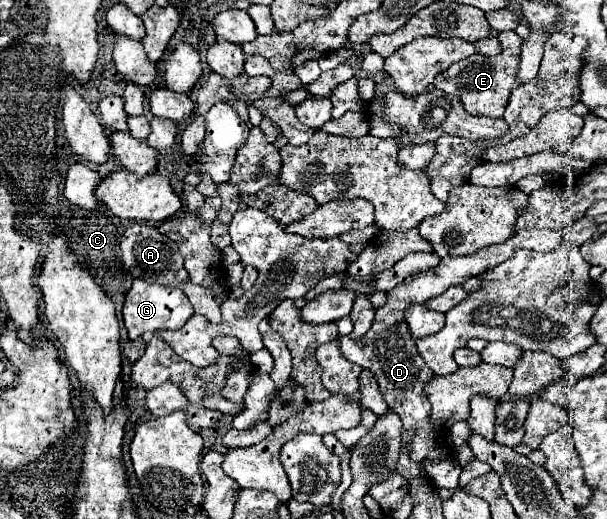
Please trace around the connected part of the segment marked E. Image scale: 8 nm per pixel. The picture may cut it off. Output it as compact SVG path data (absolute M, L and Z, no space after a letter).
M501 31L499 33L501 53L487 57L481 53L475 53L473 57L467 57L465 61L459 61L451 65L451 69L439 73L435 77L435 87L443 93L451 93L461 97L463 107L471 115L485 115L485 117L503 117L503 109L507 107L507 101L511 97L511 89L519 87L519 47L521 39L515 35L515 31Z

